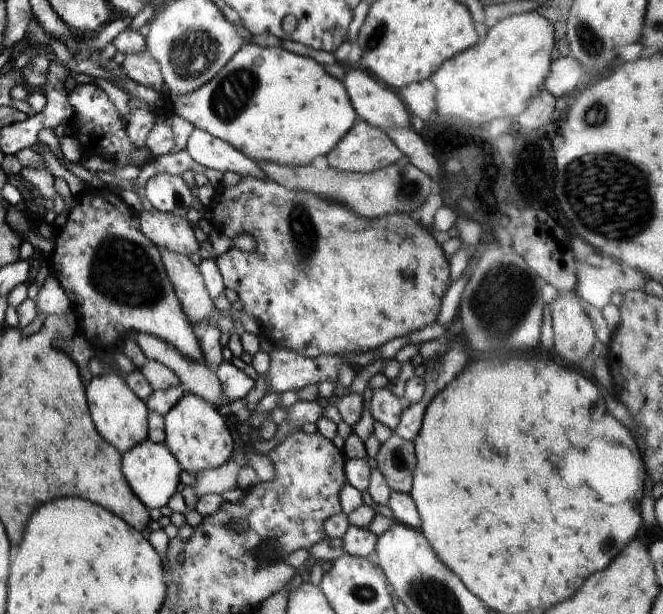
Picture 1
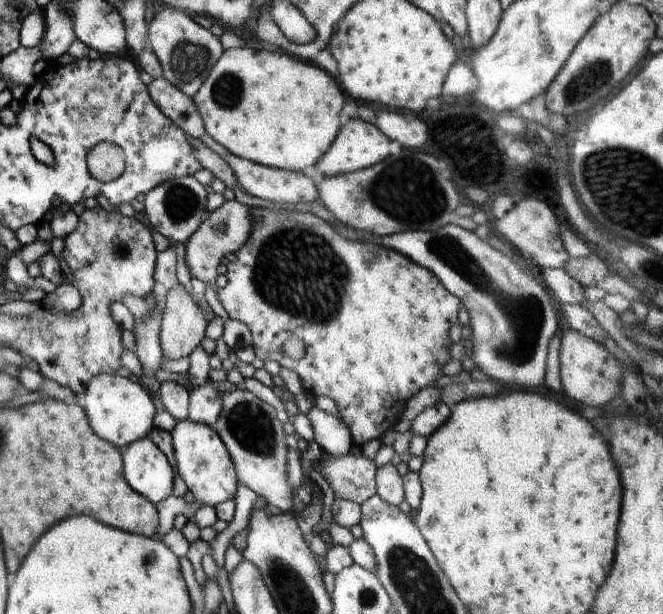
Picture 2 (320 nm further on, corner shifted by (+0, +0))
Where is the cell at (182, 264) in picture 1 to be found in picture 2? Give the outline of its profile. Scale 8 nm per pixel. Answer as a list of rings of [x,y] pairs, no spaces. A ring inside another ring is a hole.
[[[182,285],[168,290],[159,331],[164,357],[178,360],[190,356],[205,339],[207,323],[203,309]]]

